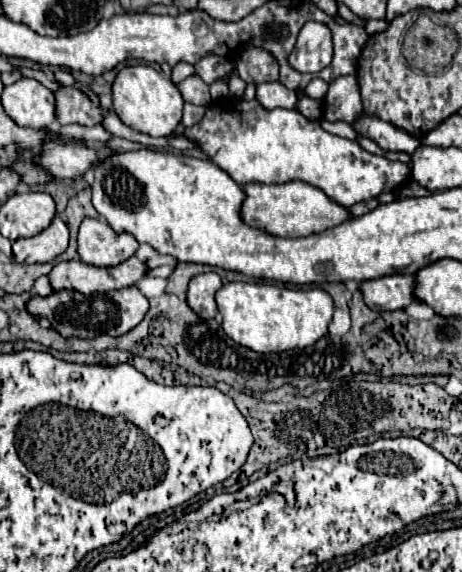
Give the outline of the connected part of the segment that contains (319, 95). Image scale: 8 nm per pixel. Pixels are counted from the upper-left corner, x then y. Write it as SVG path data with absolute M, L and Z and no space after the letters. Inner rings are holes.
M315 78L315 80L311 80L311 84L307 84L303 94L307 94L309 98L315 98L315 100L323 100L327 94L327 88L329 88L329 84L325 80Z

